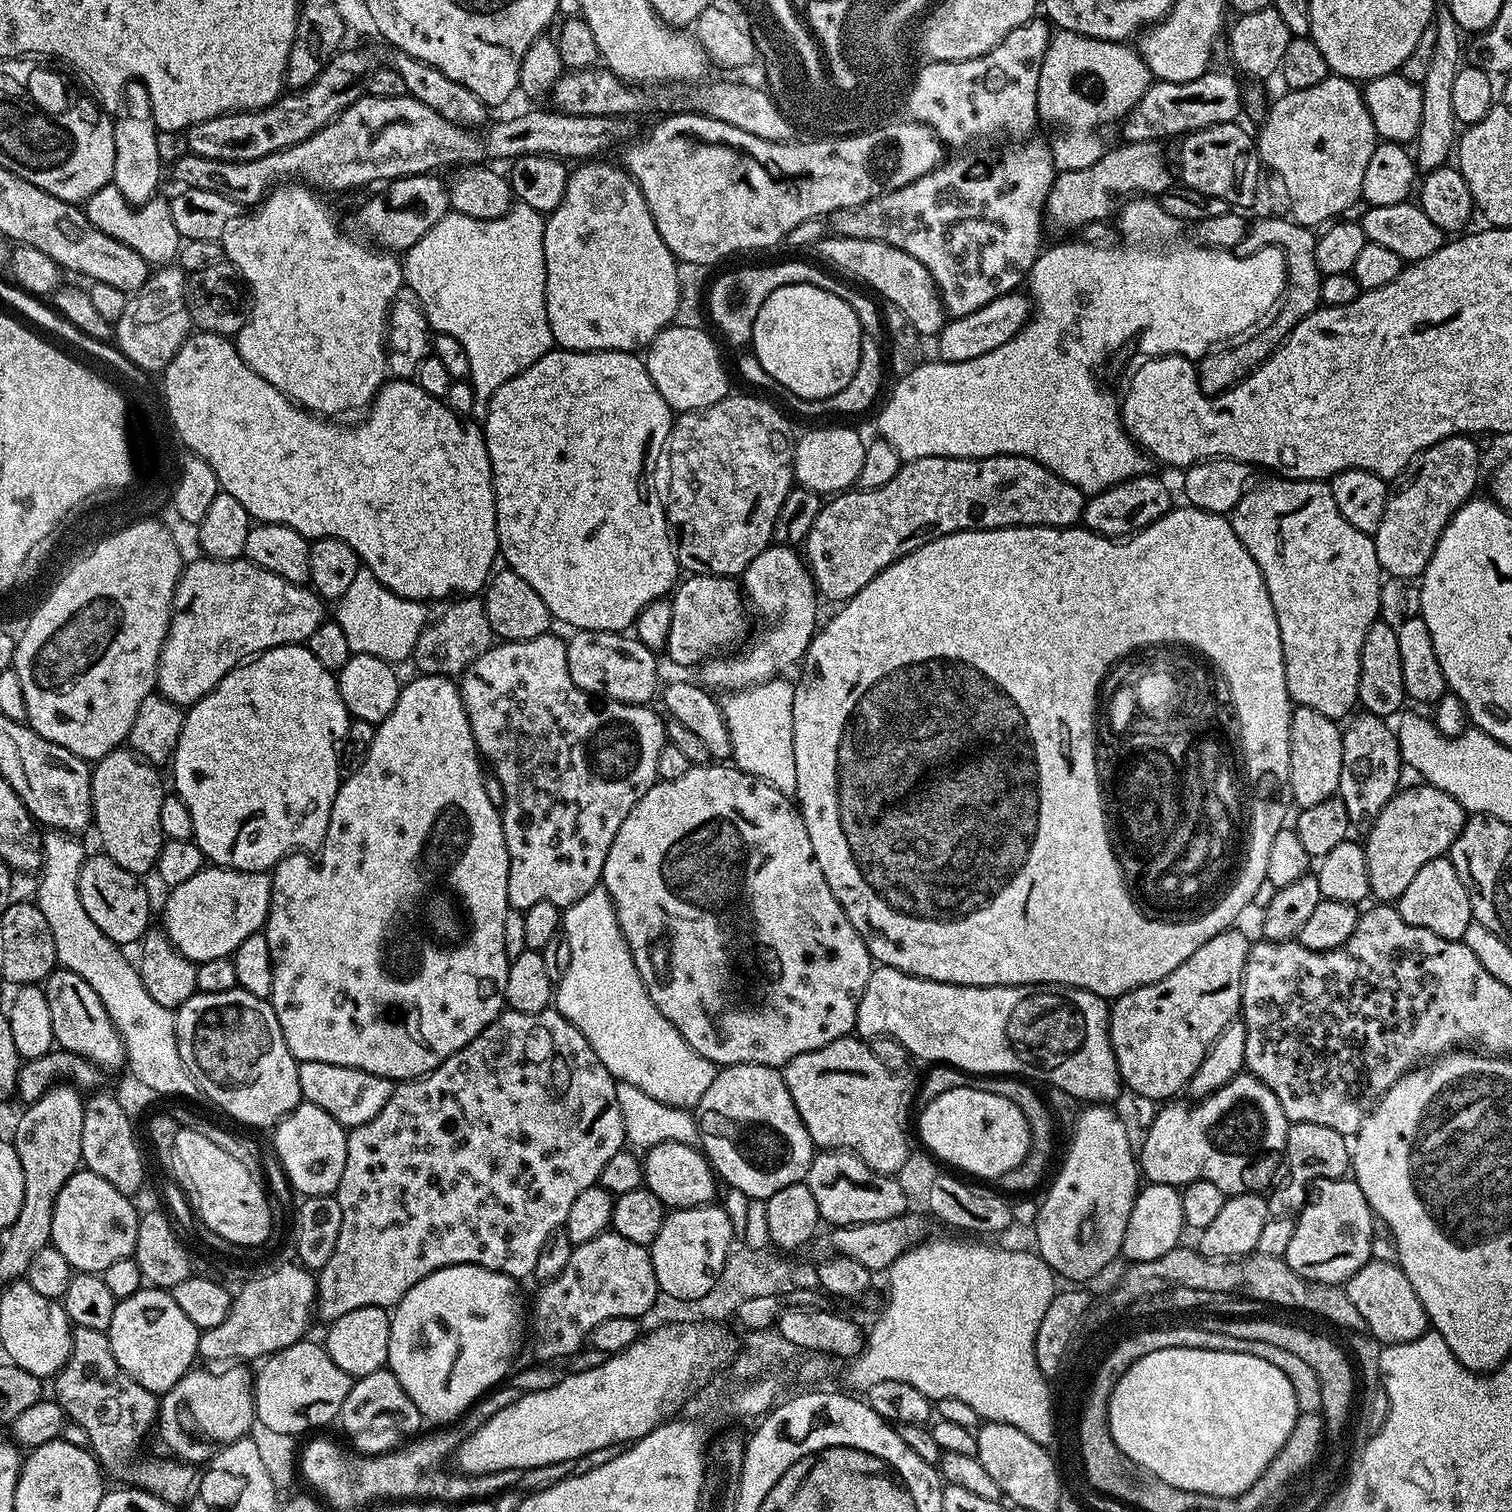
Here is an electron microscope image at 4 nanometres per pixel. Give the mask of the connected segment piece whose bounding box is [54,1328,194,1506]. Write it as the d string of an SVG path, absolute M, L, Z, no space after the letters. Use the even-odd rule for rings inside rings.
M76 1328L66 1366L54 1377L54 1399L71 1423L82 1426L90 1437L88 1448L101 1469L124 1486L141 1488L162 1498L168 1504L187 1505L194 1492L193 1465L179 1458L168 1460L135 1460L136 1451L148 1431L158 1420L157 1393L146 1390L114 1358L107 1332Z

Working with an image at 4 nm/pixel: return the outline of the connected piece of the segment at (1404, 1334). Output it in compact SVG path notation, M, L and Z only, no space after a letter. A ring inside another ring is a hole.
M1375 1258L1362 1265L1346 1283L1346 1291L1350 1302L1354 1302L1358 1314L1362 1314L1367 1335L1379 1340L1381 1345L1401 1344L1414 1342L1422 1333L1429 1331L1430 1321L1418 1294L1414 1294L1414 1286L1410 1286L1410 1278L1400 1268L1399 1263L1390 1260L1377 1260Z

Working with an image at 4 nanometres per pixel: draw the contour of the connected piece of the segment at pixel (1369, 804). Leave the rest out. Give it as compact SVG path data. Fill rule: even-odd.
M1371 714L1359 715L1353 715L1347 721L1347 724L1349 723L1348 728L1346 724L1346 727L1343 729L1342 778L1340 779L1338 795L1342 806L1346 806L1346 814L1352 820L1353 825L1359 826L1359 824L1364 824L1363 826L1368 826L1371 825L1373 820L1378 818L1378 814L1382 814L1386 802L1390 802L1390 798L1396 795L1398 789L1401 787L1400 768L1402 769L1402 761L1393 725L1382 716Z

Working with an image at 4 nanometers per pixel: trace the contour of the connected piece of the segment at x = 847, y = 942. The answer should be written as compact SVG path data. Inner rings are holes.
M709 762L686 770L682 778L660 780L653 784L646 794L642 794L630 814L626 814L622 826L618 826L618 834L614 834L614 842L606 854L602 887L610 894L618 926L654 1006L658 1006L660 1013L676 1027L682 1038L686 1038L686 1042L690 1042L694 1050L698 1050L698 1054L702 1054L702 1058L717 1066L761 1064L783 1069L790 1058L818 1050L855 1029L858 1002L874 967L872 955L866 950L866 942L862 942L858 930L854 930L850 918L846 918L846 910L842 910L838 898L834 898L822 874L822 866L818 866L799 807L765 780L724 762Z

